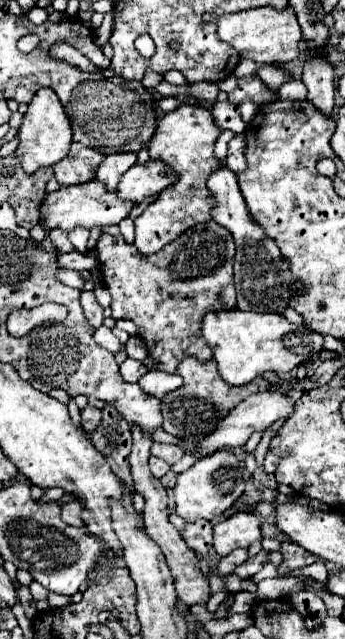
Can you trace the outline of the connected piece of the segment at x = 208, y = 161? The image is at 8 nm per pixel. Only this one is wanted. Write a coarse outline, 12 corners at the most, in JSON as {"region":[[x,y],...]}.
{"region":[[179,105],[159,119],[151,159],[177,185],[135,219],[135,245],[157,253],[211,219],[207,177],[221,165],[211,111]]}

